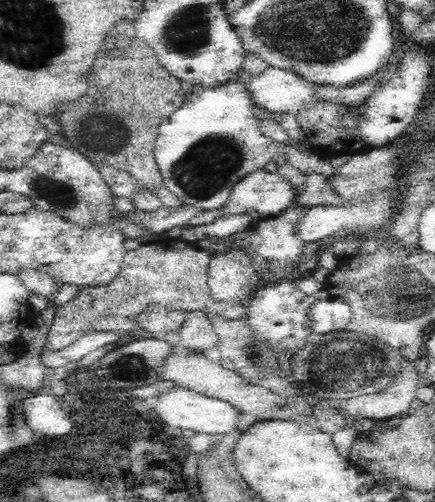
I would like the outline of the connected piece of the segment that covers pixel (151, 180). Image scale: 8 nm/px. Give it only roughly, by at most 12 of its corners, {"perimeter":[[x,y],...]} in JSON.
{"perimeter":[[133,20],[112,24],[88,90],[51,112],[92,165],[130,174],[164,210],[153,150],[188,92]]}

